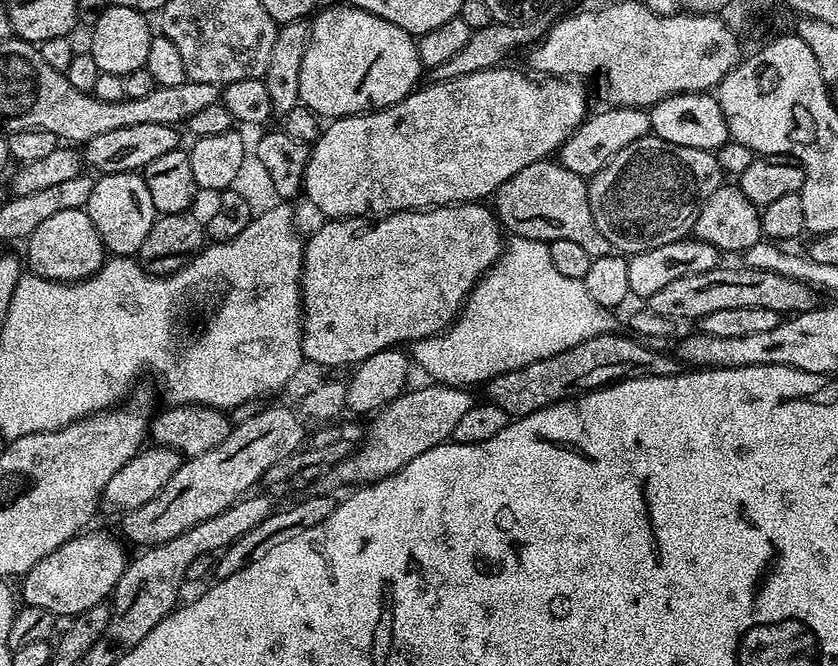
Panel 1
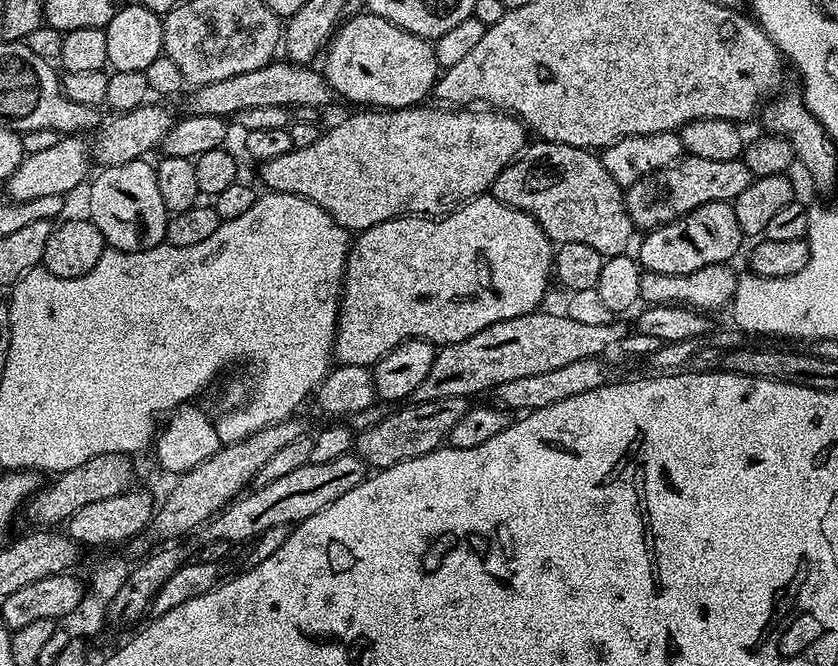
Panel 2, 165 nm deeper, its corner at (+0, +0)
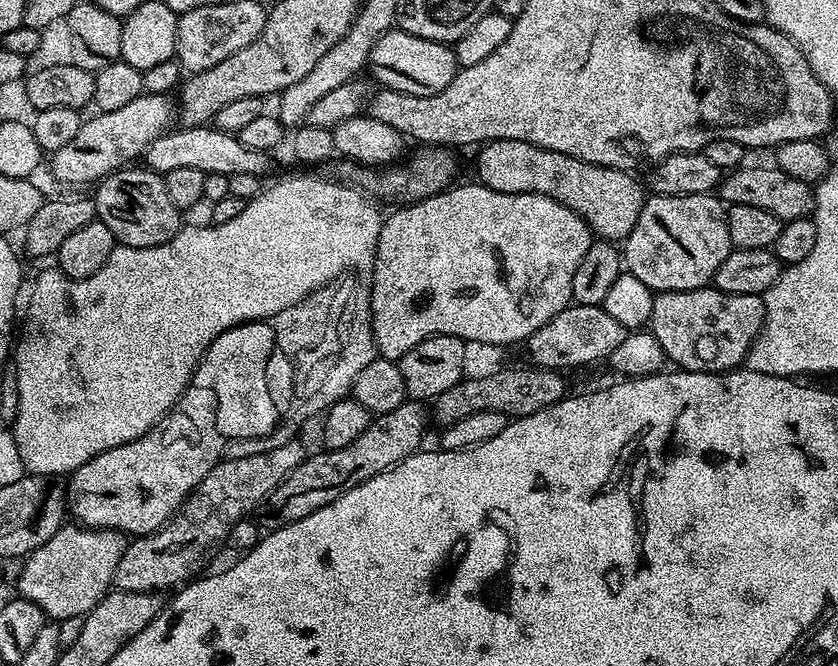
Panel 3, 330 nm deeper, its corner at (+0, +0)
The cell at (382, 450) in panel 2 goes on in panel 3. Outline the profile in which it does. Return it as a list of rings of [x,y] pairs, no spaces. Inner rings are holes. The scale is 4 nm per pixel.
[[[527,367],[500,368],[489,376],[469,375],[450,390],[446,390],[446,394],[436,397],[435,423],[437,420],[440,426],[447,426],[460,421],[461,418],[467,418],[469,414],[482,414],[482,410],[494,410],[509,418],[529,416],[538,414],[538,410],[546,410],[546,406],[554,406],[564,399],[569,388],[567,382],[564,381],[563,371],[555,368]]]

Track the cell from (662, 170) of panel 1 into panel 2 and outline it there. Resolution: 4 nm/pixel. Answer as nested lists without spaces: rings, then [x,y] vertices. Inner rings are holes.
[[[685,155],[676,163],[657,172],[651,172],[638,182],[634,182],[624,192],[624,204],[633,225],[640,230],[660,228],[663,224],[673,224],[698,206],[706,202],[736,200],[754,177],[744,165],[743,159],[730,162],[710,162],[710,158]]]

